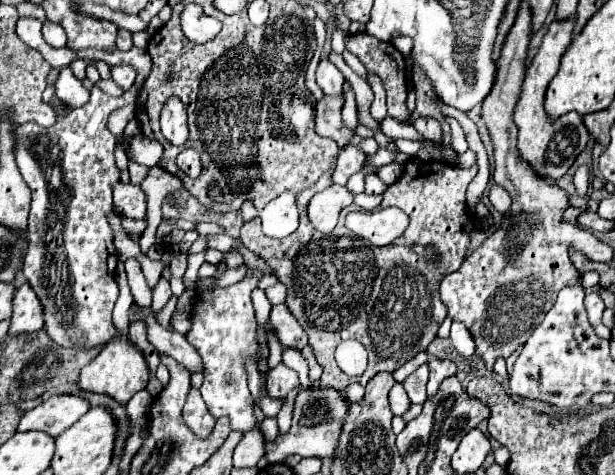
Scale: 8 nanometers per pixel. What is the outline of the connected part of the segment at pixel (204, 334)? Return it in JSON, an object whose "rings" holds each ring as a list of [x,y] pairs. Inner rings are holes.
{"rings":[[[254,270],[254,276],[244,278],[230,288],[200,288],[192,306],[192,328],[186,334],[186,340],[196,348],[204,362],[204,382],[200,393],[210,414],[214,418],[228,416],[232,430],[238,430],[242,434],[250,432],[258,424],[254,416],[254,402],[248,390],[244,354],[254,354],[254,360],[258,362],[256,318],[250,292],[256,288],[260,276],[262,272]]]}

